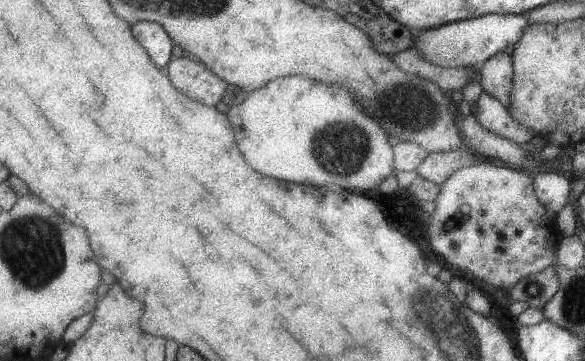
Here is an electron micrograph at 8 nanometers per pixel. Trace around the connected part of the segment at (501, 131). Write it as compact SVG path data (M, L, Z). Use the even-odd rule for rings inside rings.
M484 90L481 98L476 101L476 118L489 132L505 136L515 142L527 143L534 136L535 130L519 126L517 120L511 117L508 108L501 103L499 98Z

